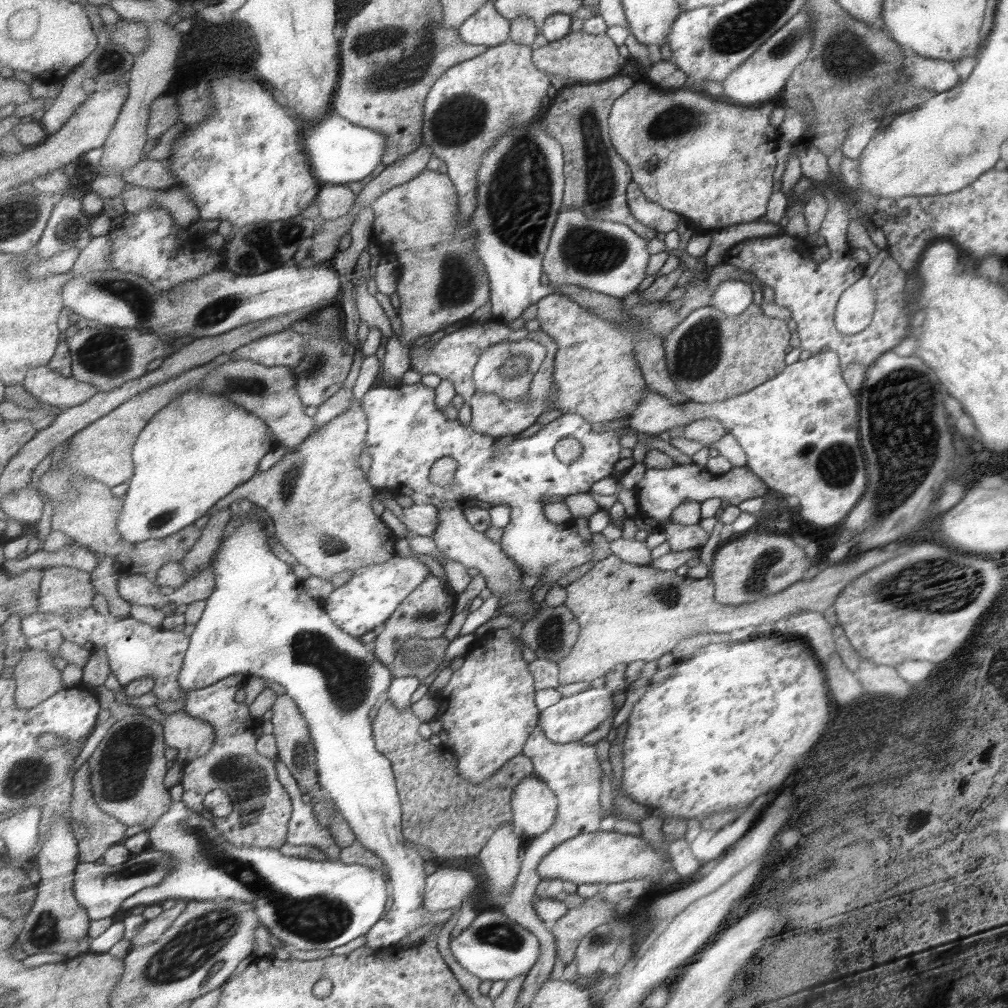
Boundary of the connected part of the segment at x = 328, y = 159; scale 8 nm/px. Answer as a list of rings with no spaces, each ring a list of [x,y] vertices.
[[[335,112],[327,114],[321,122],[315,122],[311,130],[303,132],[303,140],[305,140],[305,152],[313,166],[313,174],[321,180],[321,184],[331,184],[331,186],[337,184],[349,186],[353,182],[363,180],[377,166],[383,164],[383,154],[387,150],[387,136],[383,136],[383,132],[357,126],[355,122]]]

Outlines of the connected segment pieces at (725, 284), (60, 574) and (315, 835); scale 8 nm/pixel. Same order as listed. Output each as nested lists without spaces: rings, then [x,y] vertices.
[[[723,280],[711,292],[707,308],[725,314],[725,318],[737,318],[741,312],[745,312],[749,304],[753,304],[751,284],[741,280]]]
[[[47,568],[43,570],[39,612],[79,612],[91,608],[97,596],[91,574],[75,568]]]
[[[283,760],[277,762],[277,770],[279,770],[281,784],[285,784],[285,790],[289,792],[289,796],[293,796],[293,804],[295,804],[293,820],[289,824],[287,844],[289,846],[307,846],[309,844],[309,846],[321,850],[323,854],[327,852],[333,862],[339,862],[343,848],[339,848],[335,844],[331,830],[327,830],[327,826],[321,826],[315,808],[309,808],[303,802],[305,790],[301,790],[299,782],[293,778],[293,772],[285,766]]]

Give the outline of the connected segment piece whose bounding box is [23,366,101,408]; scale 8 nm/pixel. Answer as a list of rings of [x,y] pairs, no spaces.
[[[49,366],[31,370],[23,386],[31,392],[31,396],[59,408],[73,408],[77,404],[85,404],[101,392],[99,386],[91,382],[81,382],[75,376],[61,376]]]

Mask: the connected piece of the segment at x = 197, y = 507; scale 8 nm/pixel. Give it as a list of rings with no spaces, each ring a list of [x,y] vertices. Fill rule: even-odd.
[[[191,390],[177,402],[169,404],[169,408],[161,410],[137,440],[133,452],[137,472],[125,498],[125,510],[117,522],[121,536],[141,546],[149,540],[171,538],[177,532],[183,532],[201,516],[209,514],[225,496],[233,494],[239,486],[255,478],[263,456],[277,446],[281,446],[277,434],[269,428],[269,424],[265,424],[263,418],[255,416],[247,408],[241,408],[239,404],[233,404],[221,394],[203,394]]]

